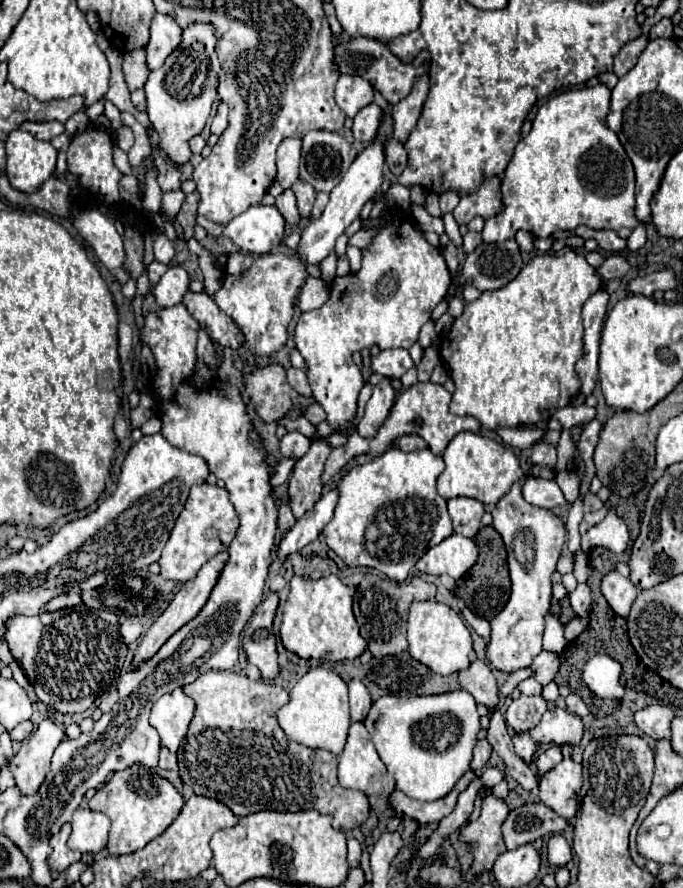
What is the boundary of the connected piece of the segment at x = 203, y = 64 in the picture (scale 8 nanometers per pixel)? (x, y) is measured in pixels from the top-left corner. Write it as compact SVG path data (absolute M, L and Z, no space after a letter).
M193 24L193 28L185 28L179 48L159 70L151 70L145 82L149 120L161 136L163 150L179 164L189 162L191 152L187 142L203 130L217 94L217 74L221 64L213 50L215 42L217 36L209 24Z

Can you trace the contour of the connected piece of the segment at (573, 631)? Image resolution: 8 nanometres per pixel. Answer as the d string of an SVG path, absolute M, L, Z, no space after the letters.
M575 617L575 620L571 620L569 623L567 623L567 626L565 626L565 638L568 642L572 642L575 640L583 630L587 627L589 624L590 618L585 617Z

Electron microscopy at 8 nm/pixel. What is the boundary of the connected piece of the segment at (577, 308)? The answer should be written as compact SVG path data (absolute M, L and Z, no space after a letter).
M569 250L563 256L541 254L531 258L505 288L483 292L479 300L465 304L463 314L455 318L441 342L441 358L447 362L457 388L449 406L451 412L473 416L485 428L495 430L497 426L515 428L517 424L535 424L549 418L557 408L571 404L581 386L575 376L575 362L583 352L581 308L601 288L603 278L597 274L597 268L587 264L583 254Z

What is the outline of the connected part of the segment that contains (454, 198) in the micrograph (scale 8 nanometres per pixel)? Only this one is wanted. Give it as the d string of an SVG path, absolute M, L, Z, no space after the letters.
M443 192L441 198L439 198L439 202L441 202L441 214L453 212L453 208L455 208L457 202L459 202L459 194L457 194L457 192Z

